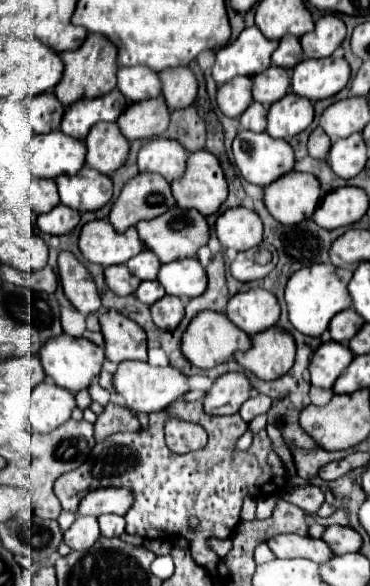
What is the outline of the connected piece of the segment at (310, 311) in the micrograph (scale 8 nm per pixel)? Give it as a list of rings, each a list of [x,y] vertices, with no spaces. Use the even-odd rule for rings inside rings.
[[[313,264],[297,270],[297,274],[289,278],[285,288],[289,320],[293,322],[293,326],[307,336],[321,336],[327,330],[331,318],[337,312],[351,306],[351,298],[347,290],[349,278],[351,278],[349,270],[337,268],[333,264]]]

